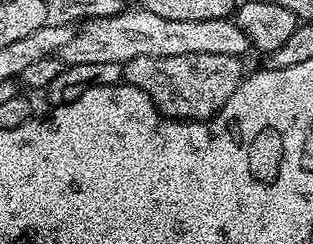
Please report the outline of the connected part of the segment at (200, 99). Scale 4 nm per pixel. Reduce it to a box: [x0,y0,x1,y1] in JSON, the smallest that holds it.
[123,54,242,122]

